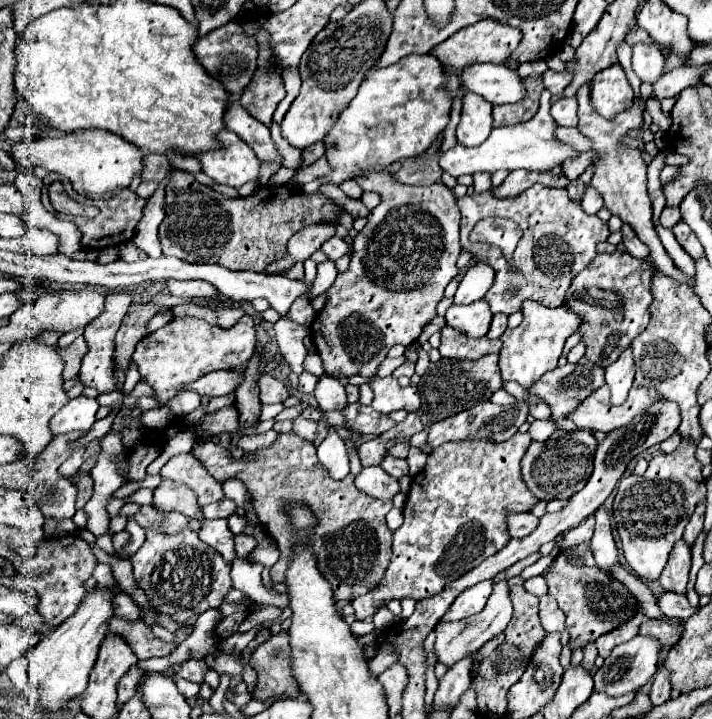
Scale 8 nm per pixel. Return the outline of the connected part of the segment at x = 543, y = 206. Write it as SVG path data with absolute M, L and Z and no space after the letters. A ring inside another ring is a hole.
M534 185L516 199L494 199L490 193L474 193L470 197L460 197L458 207L461 213L462 250L470 252L472 257L480 261L486 261L495 271L494 285L484 297L492 313L512 315L514 311L520 311L520 303L526 299L534 299L546 307L560 307L570 279L596 255L594 243L606 241L610 235L608 225L596 215L586 215L580 205L568 199L566 189L548 189L544 185ZM484 217L508 217L520 225L524 235L514 251L513 265L506 261L497 247L485 246L480 242L468 243L472 225Z

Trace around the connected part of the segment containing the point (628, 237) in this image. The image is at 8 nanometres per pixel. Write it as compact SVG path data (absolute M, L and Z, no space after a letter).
M622 225L622 245L626 247L626 251L632 255L632 257L636 257L636 259L646 259L648 257L648 247L636 237L636 233L632 231L632 227L630 225Z

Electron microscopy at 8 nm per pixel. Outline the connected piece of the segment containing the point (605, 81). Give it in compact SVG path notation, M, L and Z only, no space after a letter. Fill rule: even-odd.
M616 63L594 75L590 81L590 103L606 119L614 119L618 113L632 107L634 91Z

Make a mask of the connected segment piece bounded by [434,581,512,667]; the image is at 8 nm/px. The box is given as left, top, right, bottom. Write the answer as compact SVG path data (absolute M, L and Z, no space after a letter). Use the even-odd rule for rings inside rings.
M500 581L498 585L494 585L494 591L488 597L488 603L480 613L476 613L468 619L462 619L462 621L454 621L454 623L440 621L436 625L436 643L434 643L436 661L446 667L452 667L456 661L460 661L468 655L474 655L486 641L490 641L492 637L502 633L508 627L510 619L512 619L512 603L508 597L508 587L506 587L506 581Z

